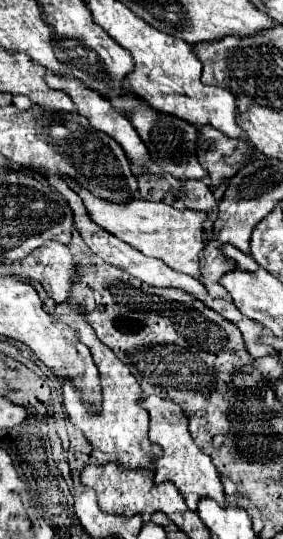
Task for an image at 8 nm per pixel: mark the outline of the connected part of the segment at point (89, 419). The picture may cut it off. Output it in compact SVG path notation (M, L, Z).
M61 303L61 305L55 305L55 311L57 311L55 317L59 317L59 321L67 323L69 327L73 327L77 331L79 341L89 347L93 361L99 369L101 387L103 387L103 411L99 415L89 413L87 407L81 405L81 399L75 395L73 387L65 387L63 389L63 407L65 407L67 417L89 439L89 443L93 447L93 455L99 457L97 459L99 463L115 463L117 467L123 467L123 469L145 467L155 473L155 459L161 455L161 447L149 443L149 437L147 437L149 415L145 409L139 407L139 401L143 399L141 397L143 391L141 391L137 379L131 375L129 367L125 363L121 363L117 359L117 355L113 355L113 351L97 339L93 327L89 327L89 323L85 323L85 315L81 315L79 307L73 307L73 303Z

